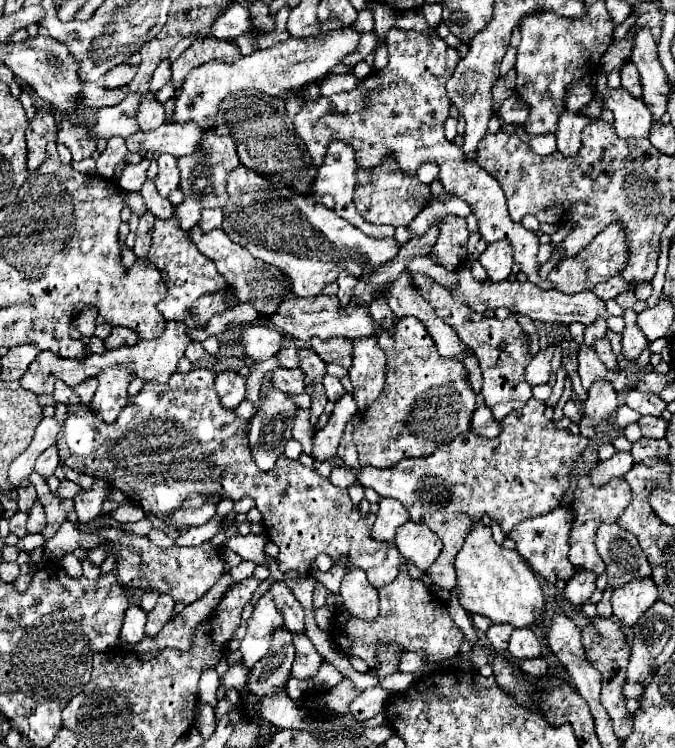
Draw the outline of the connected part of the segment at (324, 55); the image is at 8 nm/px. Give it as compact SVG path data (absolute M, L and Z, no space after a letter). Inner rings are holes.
M344 27L336 33L328 33L328 37L318 39L294 39L290 37L284 43L276 43L268 49L254 51L250 55L242 55L238 61L208 61L208 65L200 65L194 69L186 81L182 83L178 95L176 95L176 109L174 109L174 121L196 121L202 129L210 129L216 121L216 111L220 101L242 89L254 89L266 95L280 95L288 89L298 89L306 83L318 81L324 77L336 63L344 61L348 53L356 49L360 41L360 31L354 27Z

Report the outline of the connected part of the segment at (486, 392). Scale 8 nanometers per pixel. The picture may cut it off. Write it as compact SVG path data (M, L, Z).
M414 273L412 281L420 289L422 297L434 305L434 311L438 313L438 317L444 319L478 357L482 367L482 377L484 377L484 385L480 393L484 395L484 403L492 411L496 421L502 421L512 409L522 407L532 397L532 387L524 381L524 369L530 363L528 343L520 339L522 327L516 323L516 319L510 317L506 321L500 321L496 317L484 317L480 313L474 313L466 305L456 303L452 295L428 275Z

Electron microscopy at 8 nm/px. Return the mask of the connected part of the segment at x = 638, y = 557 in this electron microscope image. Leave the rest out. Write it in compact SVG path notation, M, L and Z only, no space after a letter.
M604 523L596 531L596 549L606 565L608 587L616 589L638 577L650 577L650 565L636 537L616 523Z

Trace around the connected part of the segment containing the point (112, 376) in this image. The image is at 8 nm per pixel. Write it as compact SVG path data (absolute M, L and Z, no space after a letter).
M114 365L98 373L98 389L92 397L90 407L98 411L102 421L114 423L118 413L128 401L128 385L132 381L132 371L128 365Z

